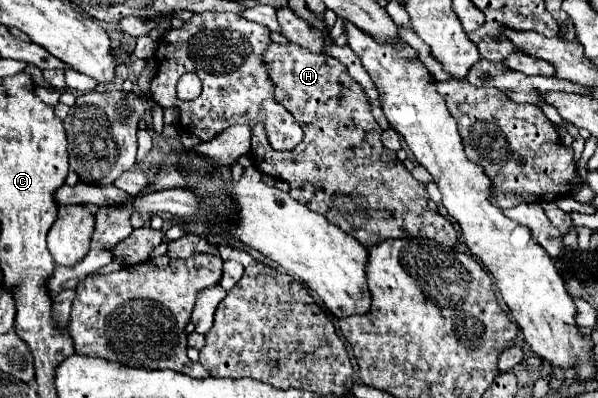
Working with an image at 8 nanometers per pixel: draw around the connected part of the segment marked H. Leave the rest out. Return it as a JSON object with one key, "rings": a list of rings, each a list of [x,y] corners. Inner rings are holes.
{"rings":[[[270,42],[270,46],[268,46],[266,52],[264,52],[264,64],[268,66],[268,78],[270,78],[270,82],[272,82],[272,86],[274,86],[274,96],[276,96],[276,100],[278,100],[278,102],[296,118],[296,122],[302,126],[304,138],[302,138],[302,142],[300,142],[294,150],[290,150],[290,152],[276,152],[276,150],[268,148],[268,140],[264,138],[264,130],[262,130],[262,128],[254,128],[254,130],[252,130],[252,160],[254,160],[254,166],[256,166],[262,174],[268,174],[268,176],[272,176],[272,178],[278,178],[278,180],[288,182],[288,184],[290,184],[290,196],[292,196],[294,200],[298,200],[300,204],[306,204],[310,210],[316,210],[318,214],[326,216],[326,220],[328,220],[330,224],[342,228],[346,234],[350,234],[352,238],[356,238],[356,240],[358,240],[362,246],[366,246],[366,248],[372,248],[372,246],[380,244],[380,242],[384,242],[384,240],[388,240],[388,238],[434,238],[436,242],[440,242],[440,244],[444,244],[444,246],[450,246],[450,248],[456,246],[456,230],[454,230],[452,222],[446,220],[444,216],[440,216],[438,212],[434,212],[434,210],[428,208],[428,192],[426,192],[424,184],[420,184],[420,182],[406,170],[406,166],[396,158],[394,152],[390,152],[390,150],[386,150],[386,148],[382,146],[382,142],[380,142],[382,128],[376,124],[376,120],[374,120],[374,116],[372,116],[372,112],[370,112],[368,96],[366,96],[366,92],[362,90],[362,86],[348,74],[346,66],[344,66],[342,62],[338,62],[336,58],[330,58],[330,56],[314,54],[314,52],[310,52],[310,50],[306,50],[306,48],[300,48],[300,46],[296,46],[296,44],[276,44],[276,42]]]}

